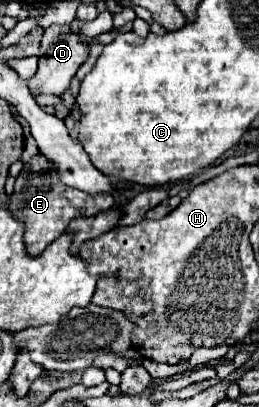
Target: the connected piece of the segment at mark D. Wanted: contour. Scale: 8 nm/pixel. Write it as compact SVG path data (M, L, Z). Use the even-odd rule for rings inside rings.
M58 24L48 26L44 30L44 38L42 38L42 46L40 46L38 72L28 80L32 96L36 96L36 94L60 96L68 88L70 80L76 76L78 68L86 62L88 54L90 54L90 46L82 40L80 32L70 32L68 24L64 24L64 26L58 26Z

